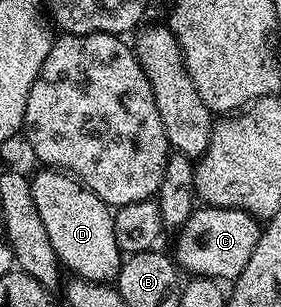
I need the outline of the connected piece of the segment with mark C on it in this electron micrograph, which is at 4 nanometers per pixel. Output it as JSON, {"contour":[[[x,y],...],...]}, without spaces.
{"contour":[[[197,206],[179,228],[174,259],[189,276],[207,277],[217,281],[234,281],[246,269],[250,253],[260,240],[261,224],[250,213],[225,207]]]}

